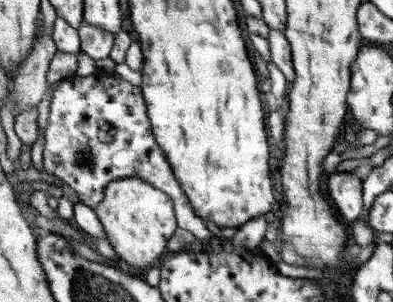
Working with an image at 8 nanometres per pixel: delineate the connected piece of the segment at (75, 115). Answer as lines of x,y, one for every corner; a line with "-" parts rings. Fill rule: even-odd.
97,70
86,77
75,74
53,85
48,125
45,129
44,168
47,173
55,175
66,183
81,201
94,209
105,198
108,185
113,180
137,176
172,197
176,204
179,227
189,230
204,243
213,238
209,228
205,226
205,220
197,216
189,197
177,180
168,156
165,156
164,149
157,142
142,86
135,86
123,80
120,75
104,74
102,70

